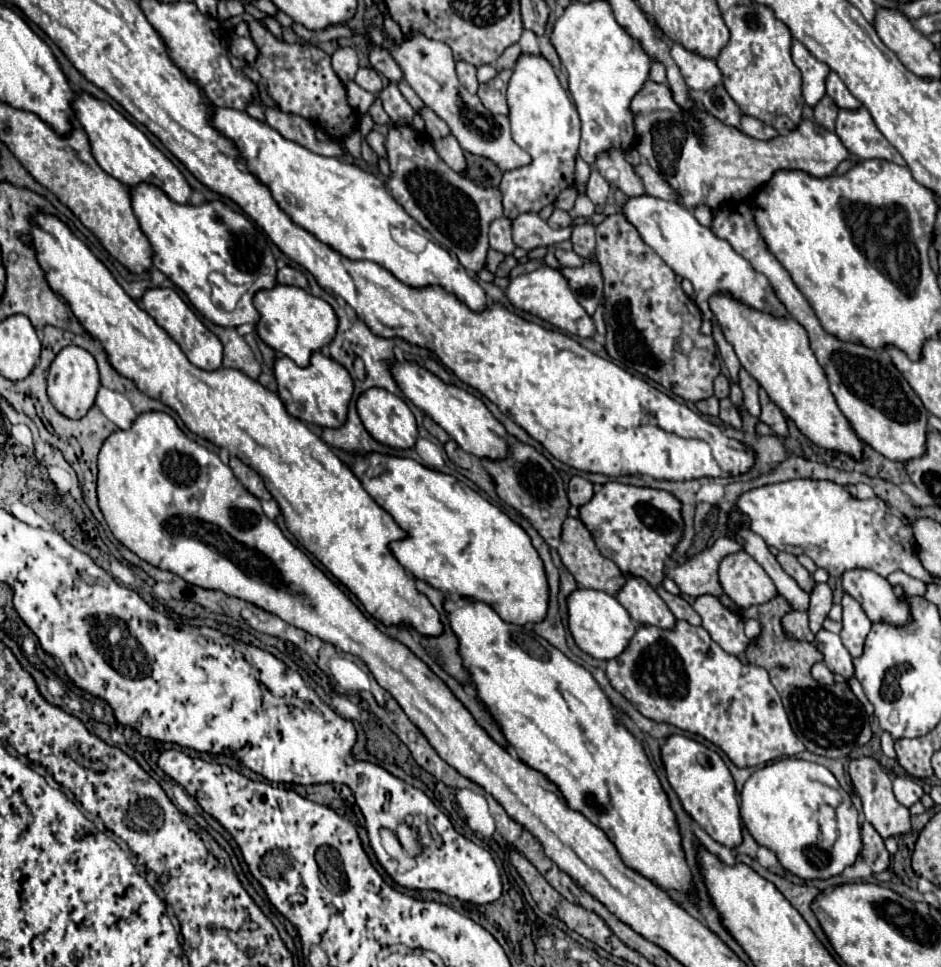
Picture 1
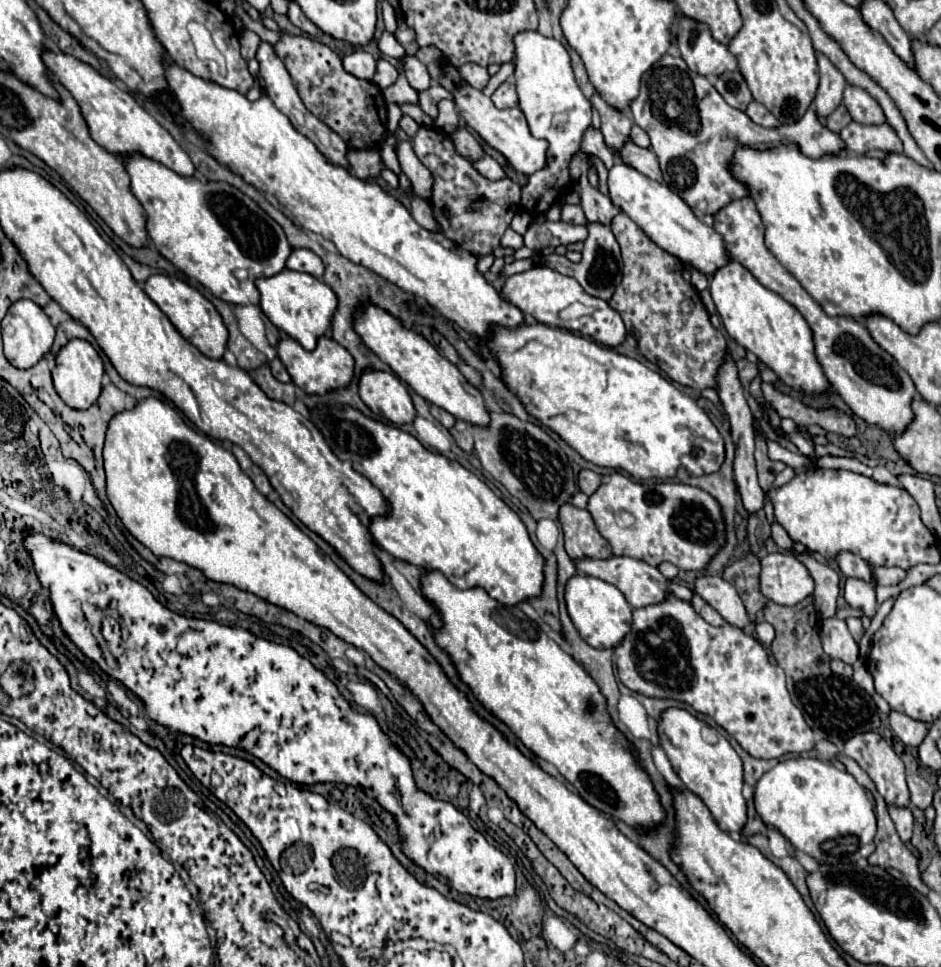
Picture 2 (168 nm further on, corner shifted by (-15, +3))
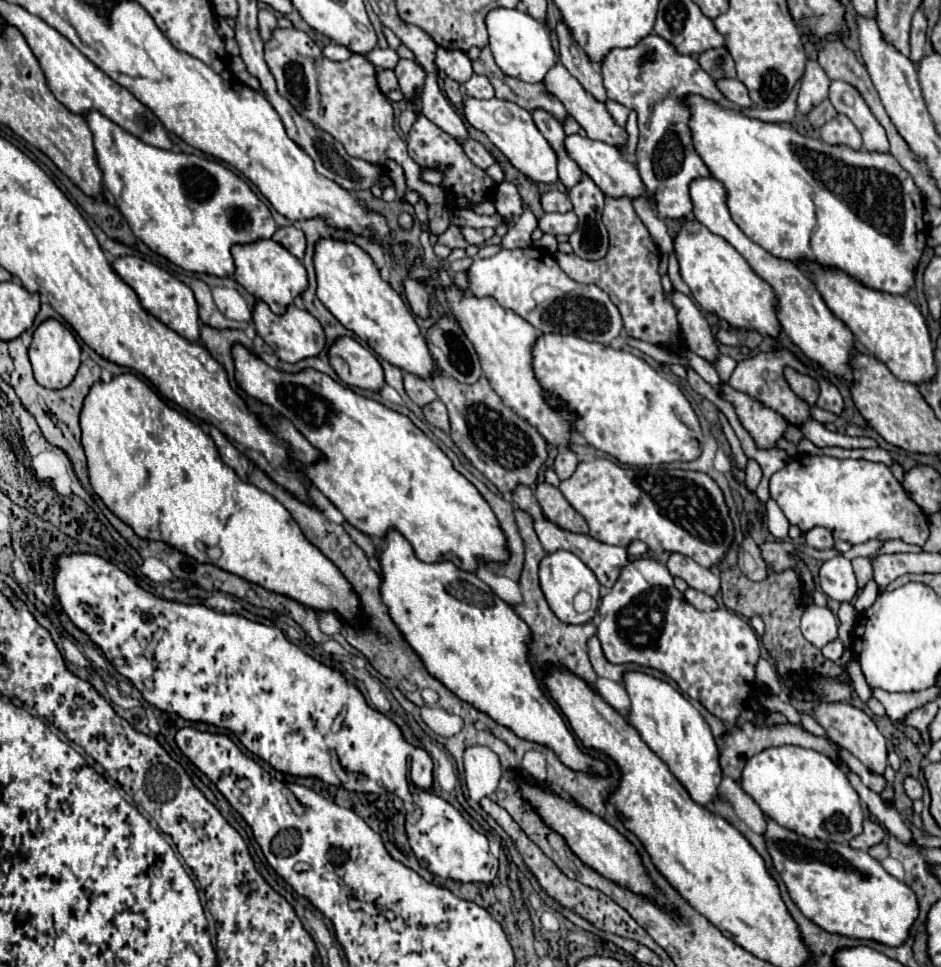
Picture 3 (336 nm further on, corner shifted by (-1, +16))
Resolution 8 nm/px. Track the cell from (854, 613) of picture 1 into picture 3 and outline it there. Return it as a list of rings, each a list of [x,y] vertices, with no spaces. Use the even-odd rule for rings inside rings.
[[[834,556],[832,560],[826,560],[820,568],[820,588],[826,596],[838,602],[850,602],[858,590],[850,560],[844,556]]]

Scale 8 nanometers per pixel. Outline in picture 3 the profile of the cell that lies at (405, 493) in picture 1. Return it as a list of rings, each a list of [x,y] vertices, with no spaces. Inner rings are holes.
[[[234,346],[236,380],[254,398],[270,404],[276,412],[292,420],[292,424],[324,452],[326,460],[316,466],[304,468],[312,484],[344,514],[348,524],[360,532],[376,538],[386,538],[388,530],[398,530],[414,548],[422,562],[452,562],[464,572],[476,572],[480,560],[506,562],[510,550],[506,546],[506,534],[490,508],[472,482],[468,482],[454,466],[452,460],[420,430],[408,416],[402,416],[380,402],[356,394],[348,386],[334,382],[330,376],[304,370],[300,374],[286,374],[270,368],[258,356],[250,356],[244,346]]]

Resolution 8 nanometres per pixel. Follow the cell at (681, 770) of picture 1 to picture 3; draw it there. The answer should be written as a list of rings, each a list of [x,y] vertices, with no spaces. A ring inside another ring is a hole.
[[[628,672],[624,676],[624,688],[630,694],[630,724],[638,730],[650,750],[662,758],[672,774],[688,790],[690,798],[700,806],[710,806],[718,798],[718,786],[722,782],[720,750],[712,736],[710,726],[702,714],[668,682],[652,678],[642,672]]]

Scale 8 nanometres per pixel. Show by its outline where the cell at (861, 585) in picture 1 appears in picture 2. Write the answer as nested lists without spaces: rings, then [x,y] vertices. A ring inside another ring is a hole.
[[[848,551],[838,553],[838,555],[836,555],[836,563],[838,563],[840,571],[842,571],[846,577],[858,577],[858,579],[864,579],[864,581],[874,583],[870,565],[868,565],[864,559],[856,557],[854,553],[848,553]]]

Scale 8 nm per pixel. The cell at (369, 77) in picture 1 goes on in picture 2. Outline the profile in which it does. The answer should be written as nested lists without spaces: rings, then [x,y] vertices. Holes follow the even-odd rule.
[[[380,59],[380,61],[378,61],[378,67],[376,67],[376,75],[374,75],[372,81],[374,81],[380,89],[386,89],[386,87],[390,87],[396,79],[398,79],[398,69],[396,69],[392,63],[388,63],[386,59]]]

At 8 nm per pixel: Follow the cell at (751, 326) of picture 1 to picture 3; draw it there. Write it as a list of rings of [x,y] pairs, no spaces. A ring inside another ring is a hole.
[[[688,220],[674,240],[674,250],[682,278],[690,286],[692,296],[702,310],[716,314],[732,328],[756,330],[770,338],[780,336],[782,326],[778,320],[778,300],[772,286],[764,282],[724,238],[712,234],[698,220]]]

